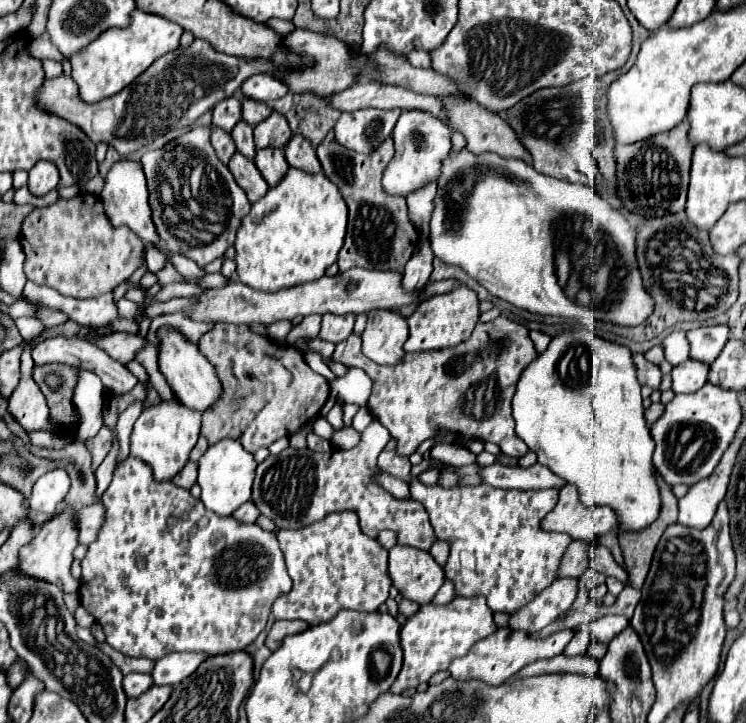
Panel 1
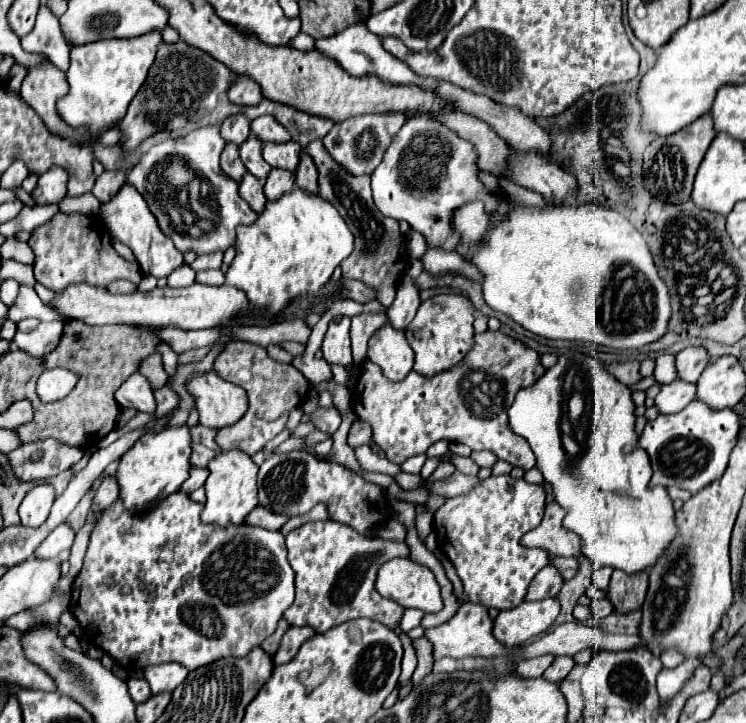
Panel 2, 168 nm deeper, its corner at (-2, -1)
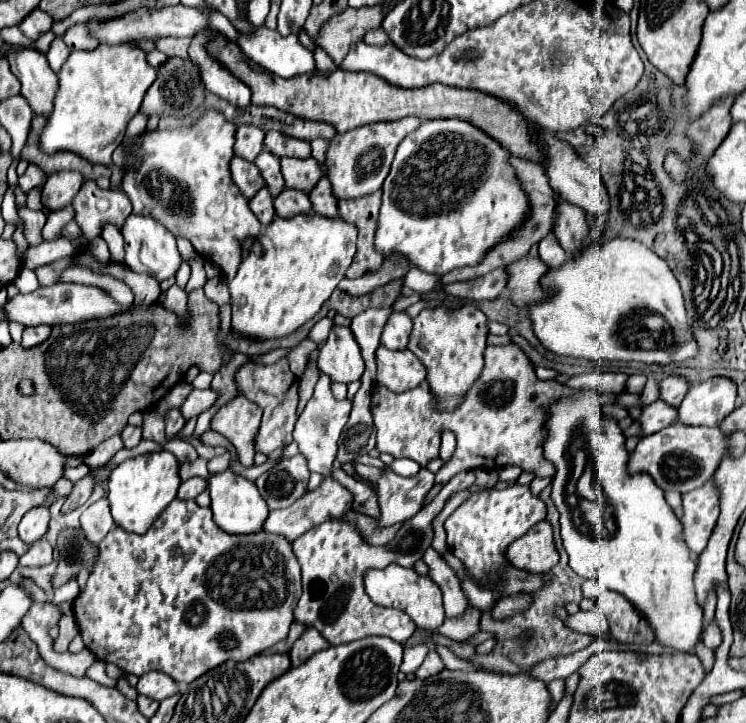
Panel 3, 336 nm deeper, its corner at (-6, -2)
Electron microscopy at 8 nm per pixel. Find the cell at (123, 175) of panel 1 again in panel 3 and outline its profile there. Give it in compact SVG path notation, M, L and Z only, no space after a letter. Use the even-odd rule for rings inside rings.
M131 214L127 218L121 234L125 238L125 266L129 270L139 272L139 274L149 274L157 282L167 280L177 274L177 270L181 266L181 254L177 250L175 236L169 230L165 230L165 226L161 226L155 218Z

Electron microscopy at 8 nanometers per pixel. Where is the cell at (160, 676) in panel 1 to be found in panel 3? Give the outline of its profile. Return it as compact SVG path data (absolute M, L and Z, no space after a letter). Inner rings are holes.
M149 672L149 674L143 674L137 682L137 694L143 694L143 696L149 696L157 702L173 696L179 692L179 686L165 674L161 672Z

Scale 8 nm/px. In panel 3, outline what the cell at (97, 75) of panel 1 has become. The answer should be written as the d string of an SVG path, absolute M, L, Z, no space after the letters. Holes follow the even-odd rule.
M101 44L93 52L75 50L71 52L69 60L63 64L61 72L57 72L57 78L59 78L59 92L53 100L53 112L49 114L47 124L39 134L41 152L45 154L73 152L89 160L91 164L111 166L111 154L123 142L129 120L139 112L145 92L157 80L157 72L147 64L145 52L127 44L117 44L117 46Z

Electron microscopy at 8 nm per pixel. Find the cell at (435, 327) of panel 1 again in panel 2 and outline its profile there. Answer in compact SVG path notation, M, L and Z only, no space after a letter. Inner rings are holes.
M441 293L421 303L415 319L407 327L407 341L415 351L413 369L425 377L441 373L453 365L457 365L465 353L473 347L473 321L475 307L465 295Z

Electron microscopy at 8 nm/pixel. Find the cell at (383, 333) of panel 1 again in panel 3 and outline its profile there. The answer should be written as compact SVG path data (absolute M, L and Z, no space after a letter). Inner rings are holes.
M379 346L377 350L377 382L381 386L385 386L387 390L401 394L405 390L411 390L415 386L419 386L425 380L425 366L419 362L417 356L413 356L409 350L387 350L385 346Z

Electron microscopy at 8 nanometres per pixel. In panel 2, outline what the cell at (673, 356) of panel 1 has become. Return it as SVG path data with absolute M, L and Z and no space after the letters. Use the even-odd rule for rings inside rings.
M661 353L657 355L657 361L655 361L655 379L659 385L665 385L665 383L671 383L673 379L677 379L677 369L675 369L675 355L671 353Z

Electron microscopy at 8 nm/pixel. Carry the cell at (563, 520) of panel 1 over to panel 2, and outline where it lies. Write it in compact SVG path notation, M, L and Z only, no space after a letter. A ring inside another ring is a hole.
M557 501L549 503L541 525L525 533L521 543L529 547L543 547L553 557L581 555L581 539L577 537L577 533L565 533L565 527L561 525L563 517L565 517L565 509L561 509Z

